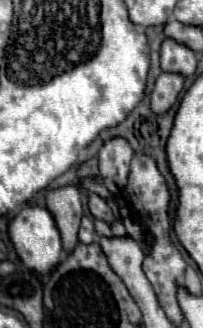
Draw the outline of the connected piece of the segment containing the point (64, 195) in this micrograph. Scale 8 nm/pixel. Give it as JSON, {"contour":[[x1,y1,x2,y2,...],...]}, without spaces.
{"contour":[[69,184,69,186,47,190,45,200,47,200,47,208,55,216,57,228,61,232,63,248,65,248,65,252,71,252,75,248,75,244,79,242,77,230,79,230,79,222,83,216,81,194,79,194,77,186]]}

